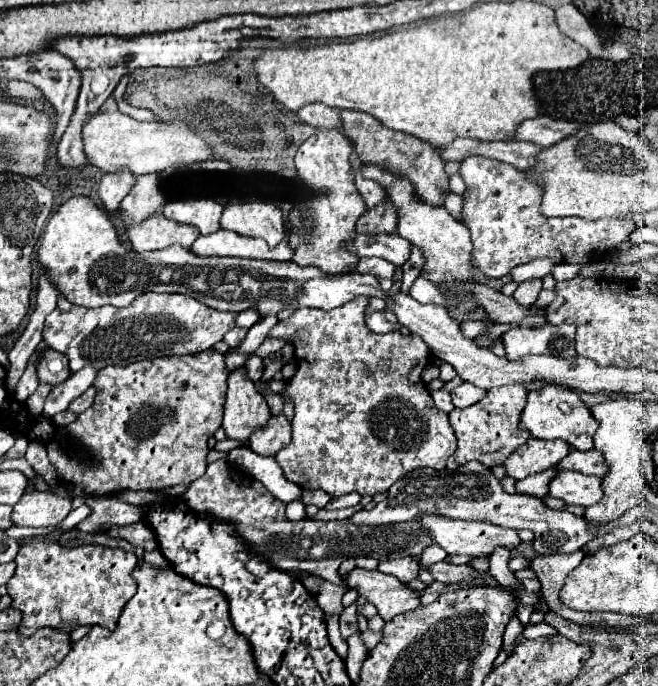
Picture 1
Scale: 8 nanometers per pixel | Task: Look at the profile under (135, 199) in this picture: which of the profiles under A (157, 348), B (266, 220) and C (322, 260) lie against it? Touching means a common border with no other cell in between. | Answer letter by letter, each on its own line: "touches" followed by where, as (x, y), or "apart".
A: apart
B: apart
C: apart

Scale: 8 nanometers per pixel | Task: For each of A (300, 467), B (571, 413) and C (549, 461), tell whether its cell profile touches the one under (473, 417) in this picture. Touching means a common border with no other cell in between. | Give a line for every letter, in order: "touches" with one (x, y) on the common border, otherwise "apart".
A: touches (454, 436)
B: touches (521, 414)
C: touches (517, 448)

